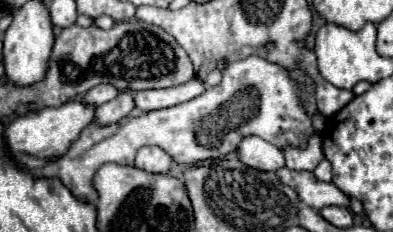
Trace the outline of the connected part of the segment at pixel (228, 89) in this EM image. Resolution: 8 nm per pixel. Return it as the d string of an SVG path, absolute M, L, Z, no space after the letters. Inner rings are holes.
M248 56L228 64L222 74L222 82L214 88L208 88L194 100L172 108L130 116L110 126L86 128L84 136L80 136L64 156L48 162L38 172L38 176L56 176L64 182L64 186L72 190L76 198L96 204L98 192L94 188L94 174L98 168L106 162L132 166L136 152L146 144L164 148L178 164L196 164L208 158L224 158L226 154L236 152L242 138L254 134L284 150L288 146L286 138L290 132L296 132L298 148L304 148L316 134L312 118L302 104L298 82L292 80L280 64L268 62L260 56ZM90 136L98 138L90 142Z

